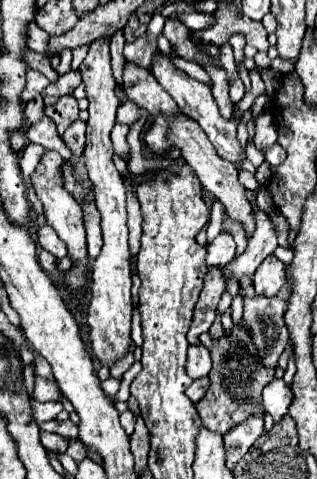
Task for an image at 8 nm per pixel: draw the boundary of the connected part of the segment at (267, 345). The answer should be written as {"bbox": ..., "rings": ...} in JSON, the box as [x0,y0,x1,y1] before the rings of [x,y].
{"bbox":[238,276,288,368],"rings":[[[242,276],[238,280],[240,284],[240,294],[244,296],[244,314],[242,320],[250,332],[250,338],[256,346],[256,356],[260,358],[262,366],[266,368],[276,368],[278,364],[278,356],[284,352],[286,344],[288,344],[288,330],[284,324],[284,308],[286,302],[280,296],[274,298],[266,298],[266,296],[258,296],[254,294],[254,286],[252,286],[252,278],[250,276]]]}

